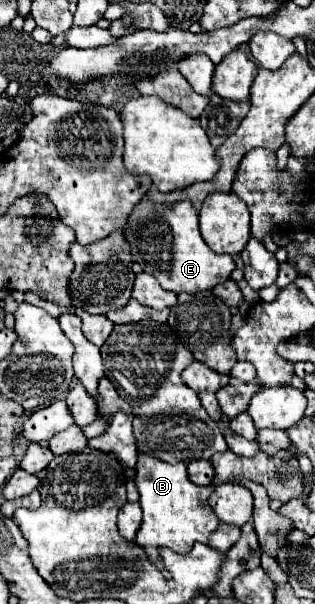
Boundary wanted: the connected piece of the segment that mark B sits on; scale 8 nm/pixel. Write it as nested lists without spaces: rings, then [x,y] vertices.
[[[141,453],[137,461],[135,483],[141,495],[139,503],[143,507],[143,523],[137,531],[135,541],[147,549],[149,557],[159,567],[161,561],[157,557],[157,547],[169,547],[175,553],[187,553],[191,551],[195,541],[207,543],[209,533],[217,529],[219,519],[213,513],[213,509],[207,505],[207,499],[215,487],[191,483],[185,463],[169,465],[169,463],[161,463],[161,459]]]

